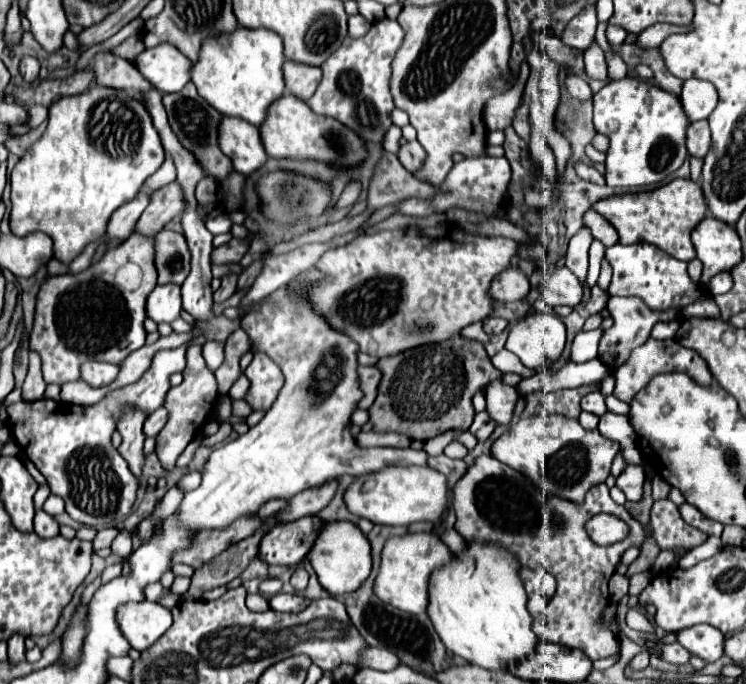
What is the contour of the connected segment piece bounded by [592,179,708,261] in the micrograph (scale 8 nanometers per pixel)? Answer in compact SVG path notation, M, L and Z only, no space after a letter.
M674 179L654 191L636 193L636 195L628 193L628 195L602 199L592 209L604 215L616 227L622 245L644 241L660 247L662 251L666 251L668 255L680 261L692 261L696 257L694 245L690 241L690 233L708 215L702 189L692 179Z

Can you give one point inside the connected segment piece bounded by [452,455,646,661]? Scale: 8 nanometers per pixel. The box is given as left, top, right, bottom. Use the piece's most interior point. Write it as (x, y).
(485, 509)

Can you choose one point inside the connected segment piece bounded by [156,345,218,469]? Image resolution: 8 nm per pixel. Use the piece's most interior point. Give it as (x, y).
(190, 403)

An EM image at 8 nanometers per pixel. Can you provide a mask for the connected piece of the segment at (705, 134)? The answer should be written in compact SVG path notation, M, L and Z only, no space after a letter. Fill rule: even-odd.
M696 121L690 125L690 131L686 133L686 147L688 147L690 155L706 157L706 153L710 149L708 121Z

